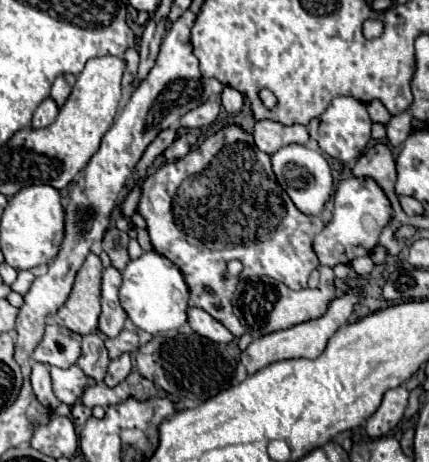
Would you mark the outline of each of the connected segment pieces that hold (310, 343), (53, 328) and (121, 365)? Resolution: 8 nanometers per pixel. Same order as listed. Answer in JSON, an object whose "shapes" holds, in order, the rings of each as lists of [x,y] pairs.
{"shapes":[[[[356,289],[350,291],[350,293],[344,293],[344,295],[336,297],[336,299],[330,303],[326,315],[322,315],[320,319],[306,321],[306,323],[294,325],[294,327],[290,327],[290,329],[276,331],[276,333],[264,335],[264,337],[260,337],[260,339],[254,339],[254,341],[246,347],[246,351],[242,351],[242,359],[240,359],[242,365],[246,367],[248,375],[260,371],[262,367],[266,367],[266,365],[270,365],[270,363],[282,361],[282,359],[298,359],[298,357],[316,359],[316,357],[324,351],[328,339],[330,339],[330,337],[338,331],[338,327],[342,327],[342,325],[348,321],[348,317],[352,315],[354,305],[356,305],[356,301],[358,301],[358,295],[360,295],[360,291],[356,291]]],[[[50,323],[46,325],[42,341],[34,349],[32,359],[44,365],[68,369],[70,365],[76,365],[80,355],[82,355],[82,335]]],[[[124,353],[124,355],[120,355],[118,359],[110,361],[108,371],[106,371],[106,377],[104,377],[104,383],[106,383],[108,387],[114,387],[114,385],[122,383],[122,381],[128,377],[130,371],[132,371],[132,359],[130,359],[128,353]]]]}

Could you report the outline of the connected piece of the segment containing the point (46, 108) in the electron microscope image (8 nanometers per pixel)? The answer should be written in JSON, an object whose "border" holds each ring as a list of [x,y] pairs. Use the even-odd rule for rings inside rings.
{"border":[[[44,99],[44,101],[38,105],[36,113],[34,113],[32,127],[34,127],[34,129],[46,127],[46,125],[50,125],[50,123],[56,119],[56,115],[58,115],[58,107],[56,107],[54,99]]]}

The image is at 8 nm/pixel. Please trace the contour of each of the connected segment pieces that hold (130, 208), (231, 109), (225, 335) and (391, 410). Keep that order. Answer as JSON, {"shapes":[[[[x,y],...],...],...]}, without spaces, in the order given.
{"shapes":[[[[136,185],[128,195],[126,195],[126,199],[124,199],[124,203],[122,203],[122,215],[124,217],[132,217],[132,213],[136,211],[136,207],[138,207],[138,197],[140,197],[140,187]]],[[[226,87],[224,93],[222,93],[222,103],[224,103],[224,109],[228,113],[238,113],[244,107],[244,97],[242,97],[240,91],[236,91],[232,87]]],[[[190,307],[188,309],[188,323],[190,323],[190,327],[192,327],[194,333],[198,333],[198,335],[210,339],[210,341],[230,343],[234,339],[232,333],[222,323],[218,323],[214,317],[210,317],[204,309]]],[[[404,385],[394,387],[394,389],[388,389],[384,393],[382,405],[368,419],[366,433],[370,437],[382,437],[382,435],[386,435],[402,419],[406,405],[408,405],[408,389]]]]}

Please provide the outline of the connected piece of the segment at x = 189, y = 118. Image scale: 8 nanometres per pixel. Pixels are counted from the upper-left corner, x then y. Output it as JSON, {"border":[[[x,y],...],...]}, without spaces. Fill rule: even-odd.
{"border":[[[206,101],[200,107],[192,109],[190,113],[186,113],[180,119],[180,127],[188,127],[188,129],[200,129],[210,125],[220,113],[220,101]]]}

